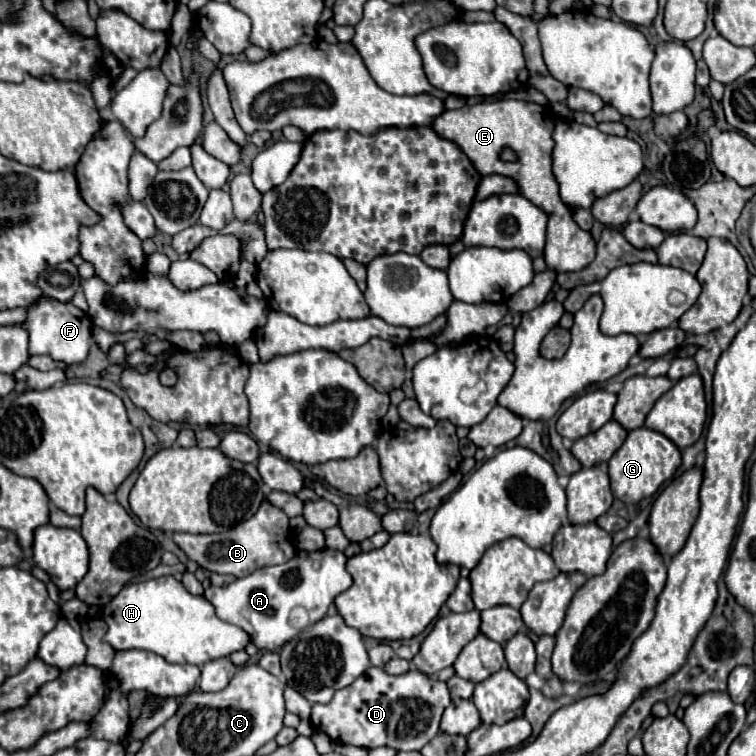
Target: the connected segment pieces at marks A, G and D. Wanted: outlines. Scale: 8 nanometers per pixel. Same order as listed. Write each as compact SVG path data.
M321 549L315 553L297 551L297 555L283 565L257 569L255 573L241 577L223 587L211 585L205 591L205 599L215 607L215 613L219 619L241 627L259 651L275 651L275 649L283 647L287 641L291 641L295 635L299 635L307 625L311 625L313 619L315 619L315 623L319 619L323 619L327 613L327 607L333 603L333 599L351 587L353 581L345 569L345 561L347 561L347 557L341 551L333 551L333 549Z
M639 427L629 431L621 449L609 459L609 479L613 495L623 503L639 503L645 497L657 493L657 489L669 481L681 465L679 449L661 433Z
M369 667L363 671L347 689L339 689L335 697L327 705L313 705L311 723L317 725L319 731L327 733L335 743L349 743L365 749L373 747L393 747L395 751L419 751L423 749L439 731L439 721L443 709L451 703L447 685L443 681L433 681L421 671L407 671L403 675L387 675L381 667Z

